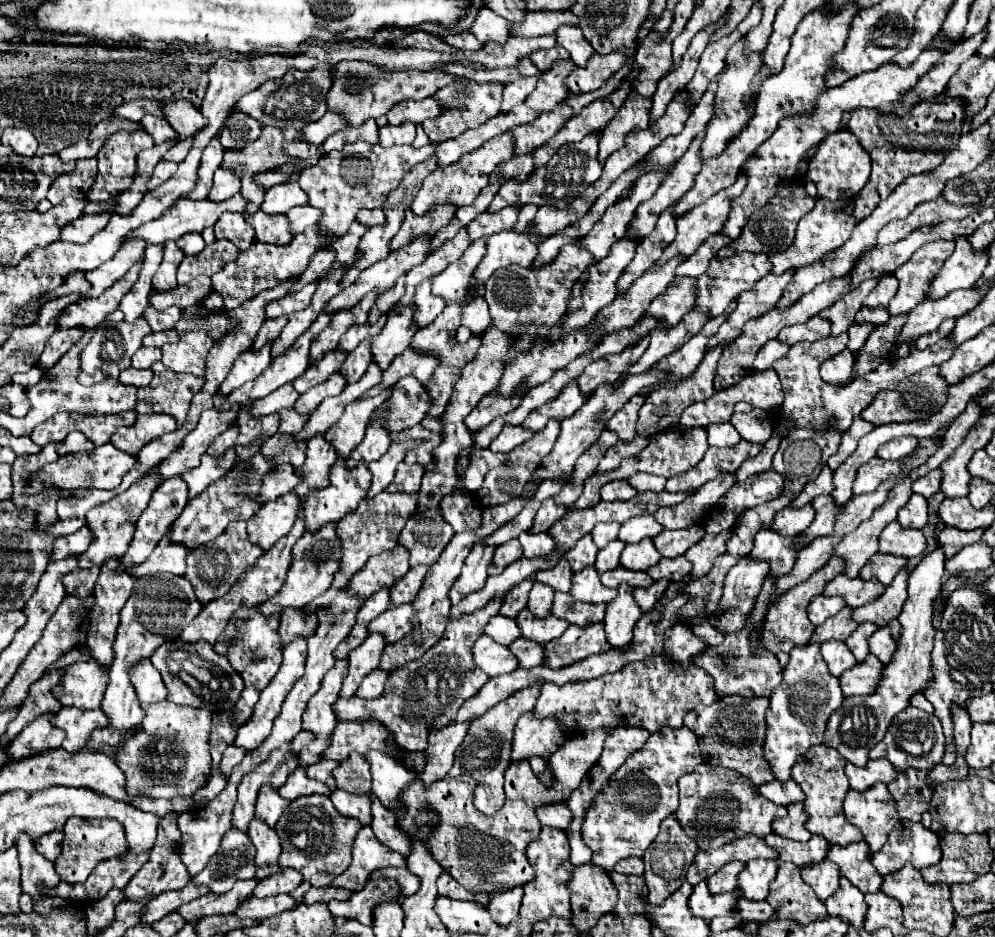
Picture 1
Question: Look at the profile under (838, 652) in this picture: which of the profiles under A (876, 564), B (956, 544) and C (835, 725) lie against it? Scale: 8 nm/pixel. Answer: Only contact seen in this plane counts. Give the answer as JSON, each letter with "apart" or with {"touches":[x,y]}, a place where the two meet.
{"A":"apart","B":"apart","C":"apart"}

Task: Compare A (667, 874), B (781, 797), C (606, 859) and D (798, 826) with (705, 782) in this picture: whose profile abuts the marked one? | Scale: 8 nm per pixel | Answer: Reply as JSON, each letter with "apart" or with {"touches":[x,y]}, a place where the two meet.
{"A":{"touches":[686,833]},"B":{"touches":[768,799]},"C":{"touches":[677,785]},"D":{"touches":[779,817]}}

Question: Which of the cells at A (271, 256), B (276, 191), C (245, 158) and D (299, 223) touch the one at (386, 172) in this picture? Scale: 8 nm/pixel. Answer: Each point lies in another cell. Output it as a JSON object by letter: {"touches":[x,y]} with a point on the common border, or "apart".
{"A":{"touches":[324,233]},"B":{"touches":[302,189]},"C":{"touches":[312,165]},"D":{"touches":[318,208]}}

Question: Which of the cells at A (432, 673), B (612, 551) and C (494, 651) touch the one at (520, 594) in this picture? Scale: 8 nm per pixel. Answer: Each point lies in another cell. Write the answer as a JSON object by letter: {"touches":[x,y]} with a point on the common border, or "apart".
{"A":{"touches":[500,605]},"B":"apart","C":"apart"}

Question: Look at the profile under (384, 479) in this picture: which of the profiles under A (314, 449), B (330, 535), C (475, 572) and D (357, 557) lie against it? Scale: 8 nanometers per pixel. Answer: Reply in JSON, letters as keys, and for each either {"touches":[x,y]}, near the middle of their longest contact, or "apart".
{"A":"apart","B":"apart","C":"apart","D":{"touches":[376,494]}}

